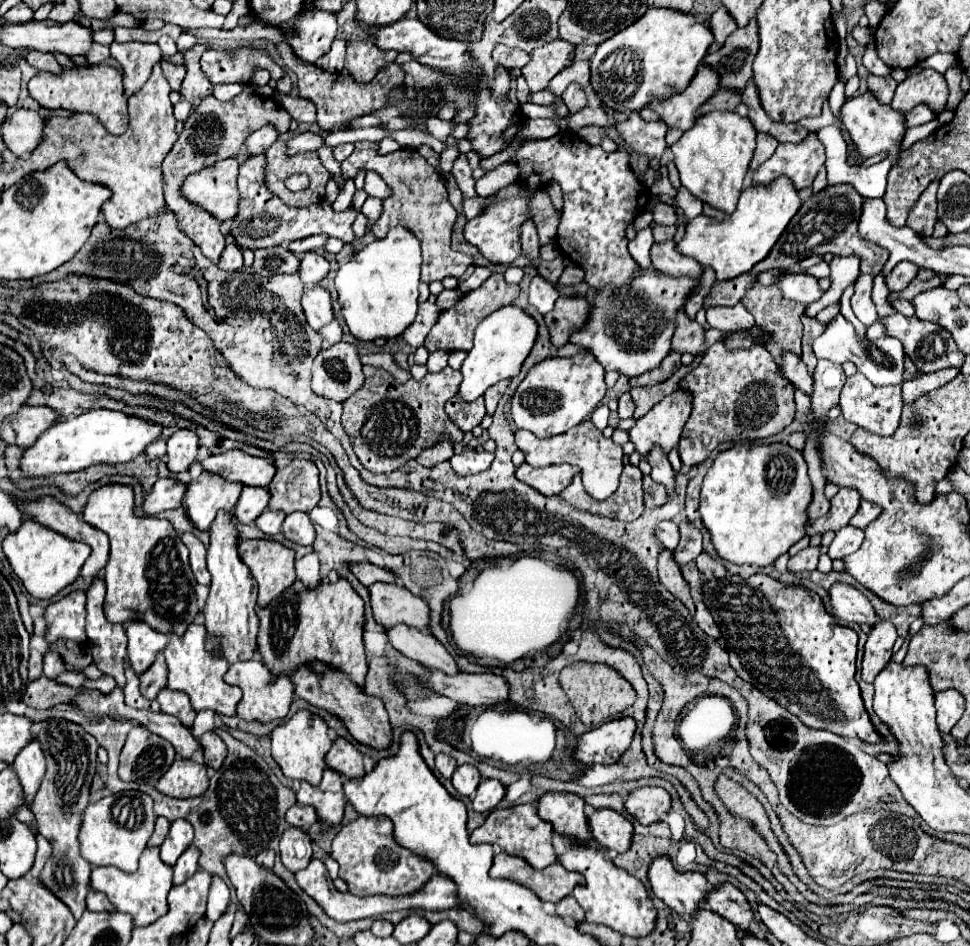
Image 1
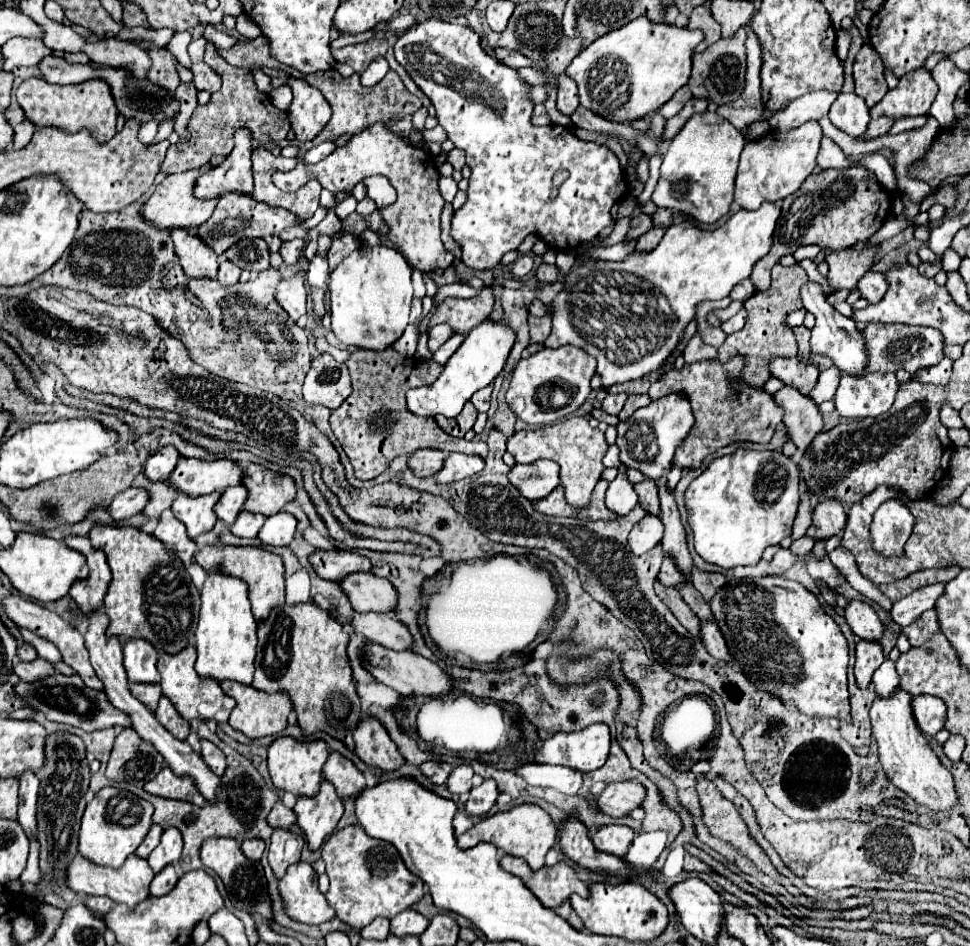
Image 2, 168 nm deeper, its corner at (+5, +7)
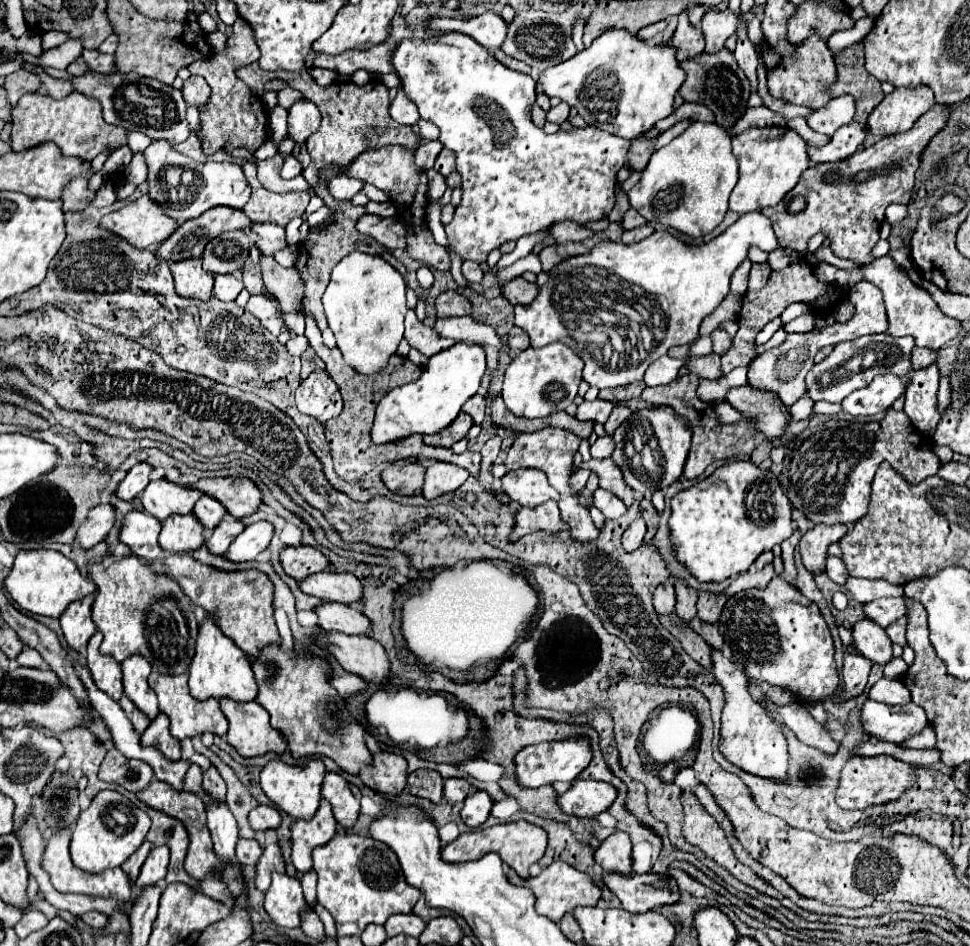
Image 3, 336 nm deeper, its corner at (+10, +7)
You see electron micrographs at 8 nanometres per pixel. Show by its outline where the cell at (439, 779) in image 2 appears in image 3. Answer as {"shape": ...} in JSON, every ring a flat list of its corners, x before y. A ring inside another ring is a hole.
{"shape":[[419,769,419,771,409,773,409,777,407,777,407,789,413,795,427,797,433,803,439,803,441,797,443,797,443,777,437,771]]}

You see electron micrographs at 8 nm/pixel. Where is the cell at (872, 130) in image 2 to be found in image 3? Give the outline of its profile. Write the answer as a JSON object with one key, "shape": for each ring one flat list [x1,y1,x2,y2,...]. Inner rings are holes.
{"shape":[[849,123,841,129,835,131,835,135,831,137,831,141,821,147,821,149,813,149,809,147,809,159,815,163,825,163,825,161,841,161,849,155,853,155,855,151,861,149,865,135,869,133,869,129,863,123]]}

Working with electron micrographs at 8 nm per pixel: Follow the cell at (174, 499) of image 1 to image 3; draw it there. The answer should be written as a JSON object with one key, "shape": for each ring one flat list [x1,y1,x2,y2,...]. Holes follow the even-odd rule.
{"shape":[[101,503,93,507,85,519,85,523,77,531,77,539,81,547,97,545,115,523,115,507,111,503]]}

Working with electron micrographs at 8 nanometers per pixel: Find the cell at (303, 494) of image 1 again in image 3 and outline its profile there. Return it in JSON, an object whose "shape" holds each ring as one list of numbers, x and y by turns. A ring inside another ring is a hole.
{"shape":[[213,477,199,479,193,487,219,499,223,507,237,519,247,517,263,503,261,489,247,477]]}

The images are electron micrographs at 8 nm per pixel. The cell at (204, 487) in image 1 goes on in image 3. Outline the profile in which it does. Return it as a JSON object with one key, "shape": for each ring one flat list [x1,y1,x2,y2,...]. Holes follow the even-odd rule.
{"shape":[[193,513,167,517,163,521,159,543,165,551,193,551,205,543,203,529,205,527,193,517]]}

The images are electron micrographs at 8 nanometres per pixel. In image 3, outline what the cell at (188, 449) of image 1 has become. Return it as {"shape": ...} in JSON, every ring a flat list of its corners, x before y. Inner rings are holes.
{"shape":[[137,463,137,465,127,473,127,477,119,483,119,487,117,487,115,493,117,493,121,499,125,499,125,501,135,499,135,497,145,489,145,485,149,485,149,475,151,475,151,471,153,471,153,465,149,465,149,463]]}

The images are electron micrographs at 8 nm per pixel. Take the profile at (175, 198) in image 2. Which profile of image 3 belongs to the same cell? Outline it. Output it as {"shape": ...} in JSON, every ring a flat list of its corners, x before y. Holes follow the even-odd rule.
{"shape":[[145,193,137,201,103,217,101,225,127,239,131,245,145,249,165,241,179,223,173,221,173,217,169,217,165,209]]}

